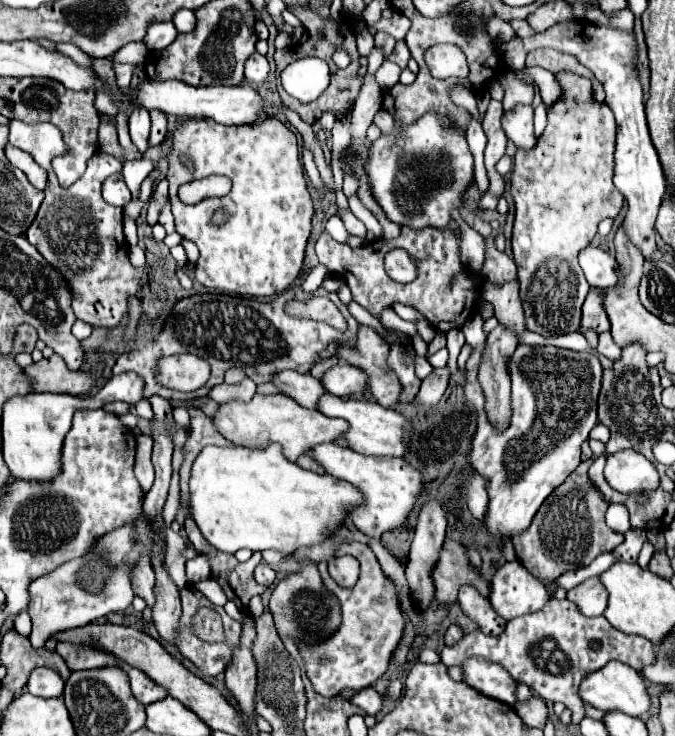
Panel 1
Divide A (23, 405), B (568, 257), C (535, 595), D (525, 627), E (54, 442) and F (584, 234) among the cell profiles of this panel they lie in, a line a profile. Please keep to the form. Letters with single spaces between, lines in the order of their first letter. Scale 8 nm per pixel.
A E
B F
C
D

